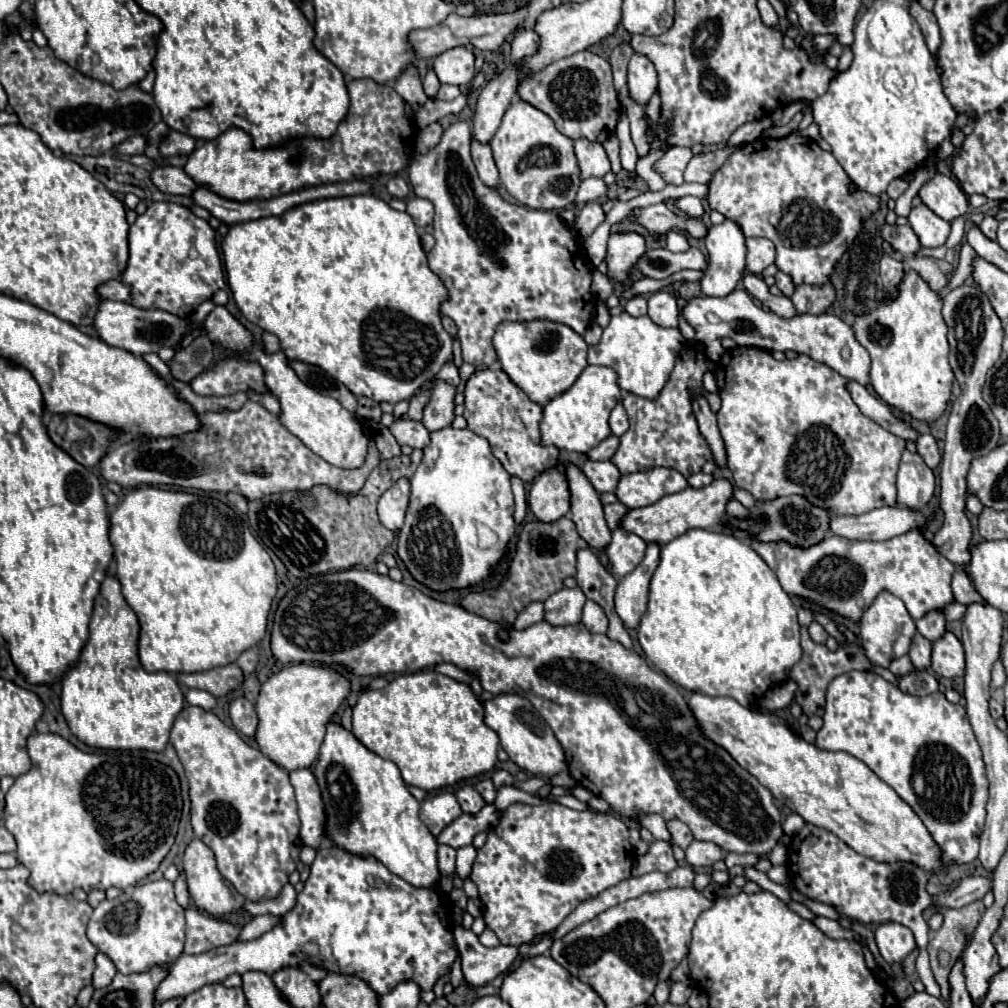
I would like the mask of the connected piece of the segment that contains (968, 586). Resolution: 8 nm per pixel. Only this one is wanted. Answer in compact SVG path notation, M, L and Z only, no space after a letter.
M956 570L952 576L952 592L954 592L954 600L960 604L970 604L970 602L982 602L980 594L974 590L968 574L964 570Z

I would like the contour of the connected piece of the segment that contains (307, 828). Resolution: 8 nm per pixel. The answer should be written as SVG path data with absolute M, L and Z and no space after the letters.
M292 770L290 782L296 790L298 816L300 816L300 838L302 844L318 846L324 836L324 804L316 778L310 770Z

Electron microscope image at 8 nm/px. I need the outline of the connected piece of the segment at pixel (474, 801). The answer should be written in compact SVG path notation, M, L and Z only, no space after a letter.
M474 786L460 788L458 794L456 794L456 798L458 798L458 804L462 806L462 810L470 812L470 814L476 814L484 806L484 800L482 800L480 792L476 792Z

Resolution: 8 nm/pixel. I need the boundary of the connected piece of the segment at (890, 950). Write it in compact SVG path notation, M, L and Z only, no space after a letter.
M896 922L880 924L874 932L874 940L878 944L882 958L888 964L900 962L904 956L908 956L916 948L912 932L906 926L896 924Z

